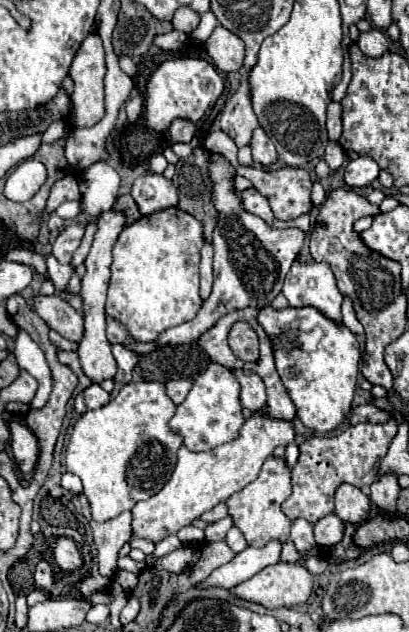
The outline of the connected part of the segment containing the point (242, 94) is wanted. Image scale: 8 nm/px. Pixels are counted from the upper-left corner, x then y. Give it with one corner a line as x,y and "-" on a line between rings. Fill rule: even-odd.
247,73
241,81
239,91
227,101
223,113
221,113
221,129
235,141
237,147
249,145
251,133
259,127
259,121
251,109
251,99
249,99
249,83
247,83

